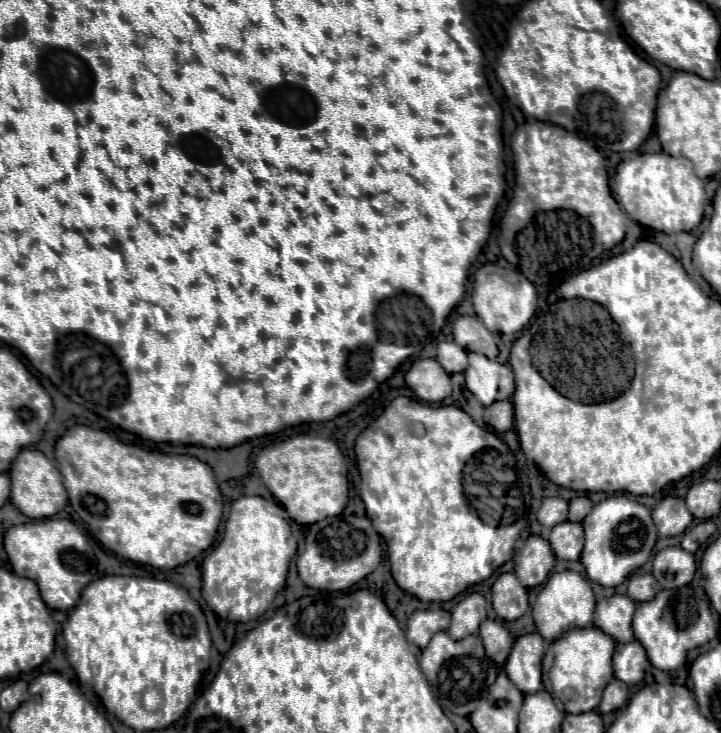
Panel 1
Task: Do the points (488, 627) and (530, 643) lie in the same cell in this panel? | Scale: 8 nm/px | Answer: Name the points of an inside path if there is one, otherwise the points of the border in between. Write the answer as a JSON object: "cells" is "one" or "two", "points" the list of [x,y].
{"cells":"two","points":[[502,667],[504,663],[507,661],[509,654],[511,653],[514,644],[514,639]]}

